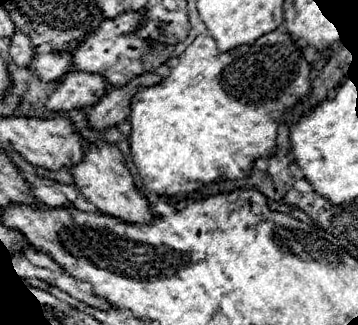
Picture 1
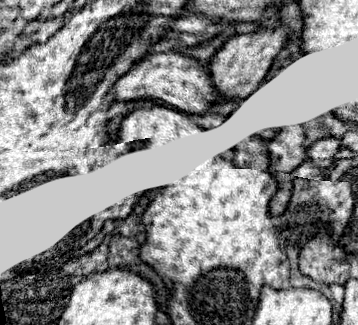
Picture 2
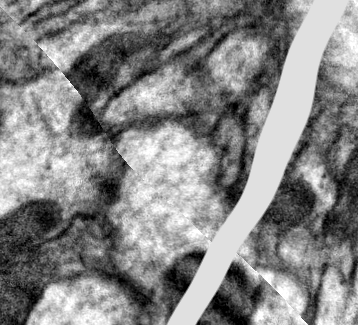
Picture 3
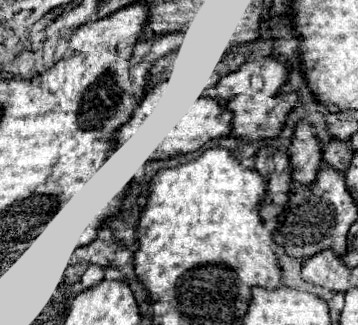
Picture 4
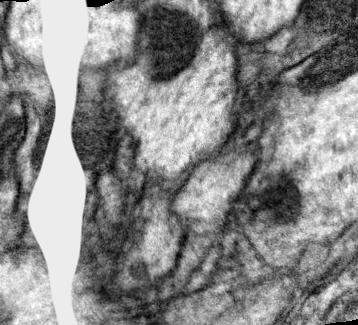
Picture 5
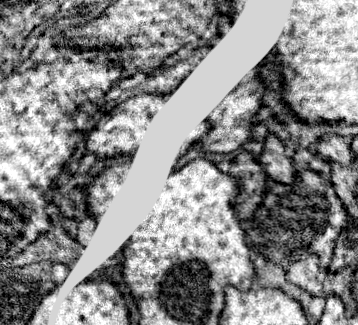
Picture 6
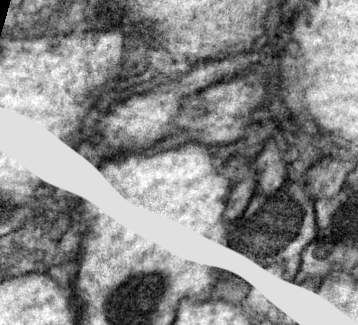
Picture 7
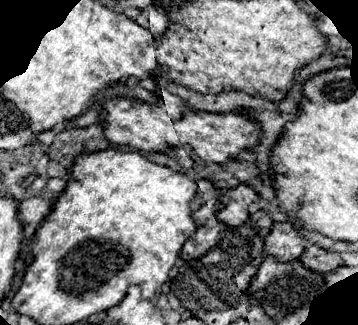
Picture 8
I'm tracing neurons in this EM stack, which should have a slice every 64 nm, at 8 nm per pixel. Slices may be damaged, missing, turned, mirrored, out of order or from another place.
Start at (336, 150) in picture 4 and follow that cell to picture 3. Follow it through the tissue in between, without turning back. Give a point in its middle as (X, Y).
(323, 128)

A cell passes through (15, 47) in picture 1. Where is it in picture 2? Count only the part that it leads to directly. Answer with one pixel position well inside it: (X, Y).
(352, 141)

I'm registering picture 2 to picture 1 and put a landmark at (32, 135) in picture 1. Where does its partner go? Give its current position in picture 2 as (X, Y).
(267, 48)

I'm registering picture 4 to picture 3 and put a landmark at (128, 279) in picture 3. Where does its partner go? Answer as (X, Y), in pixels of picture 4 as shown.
(145, 279)

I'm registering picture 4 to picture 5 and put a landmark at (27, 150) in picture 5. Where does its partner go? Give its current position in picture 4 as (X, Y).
(343, 219)

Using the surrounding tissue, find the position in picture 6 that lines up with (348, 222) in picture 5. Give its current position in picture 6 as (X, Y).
(32, 70)

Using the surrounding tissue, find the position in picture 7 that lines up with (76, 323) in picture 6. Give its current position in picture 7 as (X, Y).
(29, 308)

